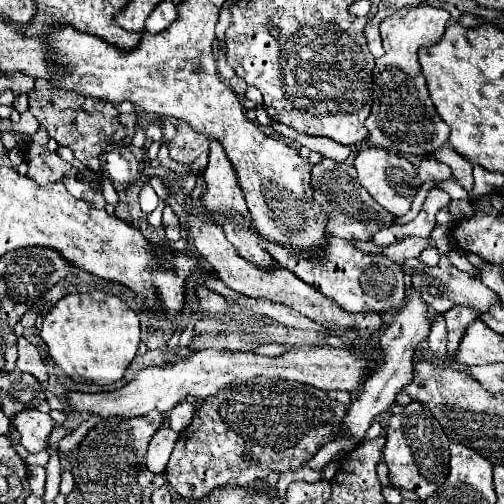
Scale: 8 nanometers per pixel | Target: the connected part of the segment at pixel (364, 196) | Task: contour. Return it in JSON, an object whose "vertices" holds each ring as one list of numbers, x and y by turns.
{"vertices":[[322,160,312,168,312,186,314,196,320,202,320,206,328,212,328,224,326,232,330,236,338,236,344,240,362,240,370,242,372,236,382,230,384,226,394,224,394,214,386,212,356,180,356,168,350,162,334,162,334,160]]}

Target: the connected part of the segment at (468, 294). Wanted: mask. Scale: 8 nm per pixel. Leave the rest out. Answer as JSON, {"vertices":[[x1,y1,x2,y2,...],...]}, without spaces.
{"vertices":[[418,258,406,260,406,262,402,262,400,266,402,266,404,272,410,272,410,276,412,276,412,286,414,286,414,288,422,294,422,298,428,302,432,314,444,314,444,312,448,312,452,306,468,306,468,308,474,308,478,314,484,314,484,312,488,312,490,306,500,304,500,298,496,296,496,292,492,292,488,286,484,286,482,280,472,278,470,274,456,270,446,258,442,258,442,260,440,260,440,266,436,266,436,268,426,266,426,264,424,264,422,260,418,260]]}

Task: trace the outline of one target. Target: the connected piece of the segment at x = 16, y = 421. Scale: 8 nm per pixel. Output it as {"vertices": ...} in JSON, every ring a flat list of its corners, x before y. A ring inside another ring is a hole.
{"vertices":[[22,410,12,418,12,428,20,432,20,444,28,452,40,452,46,448,54,422,40,410]]}

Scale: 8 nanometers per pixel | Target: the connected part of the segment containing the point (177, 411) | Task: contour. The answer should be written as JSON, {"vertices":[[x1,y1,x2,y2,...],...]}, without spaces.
{"vertices":[[186,400,180,402,178,406,174,406,170,410,170,428,174,432,182,432,188,426,188,422,192,420,192,416,194,416,194,406]]}

